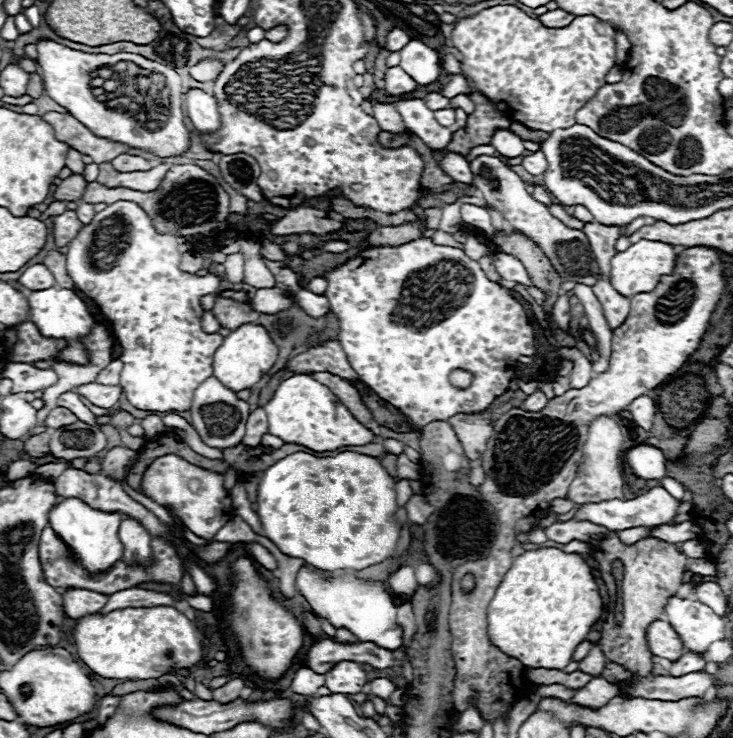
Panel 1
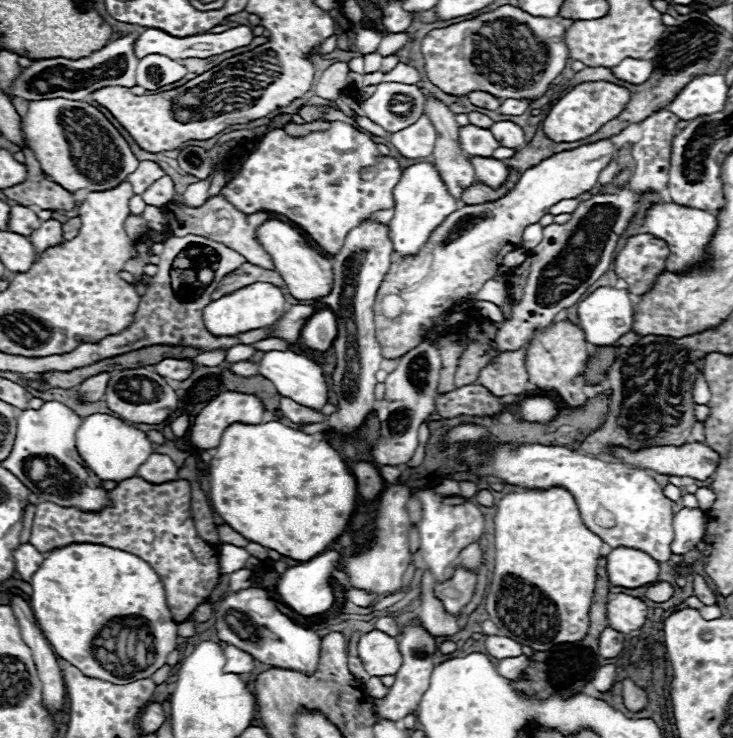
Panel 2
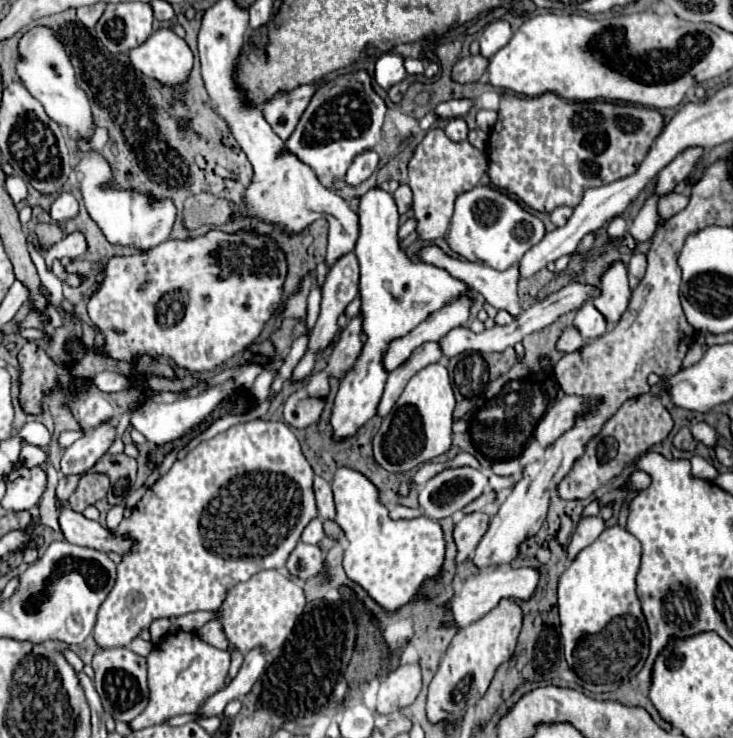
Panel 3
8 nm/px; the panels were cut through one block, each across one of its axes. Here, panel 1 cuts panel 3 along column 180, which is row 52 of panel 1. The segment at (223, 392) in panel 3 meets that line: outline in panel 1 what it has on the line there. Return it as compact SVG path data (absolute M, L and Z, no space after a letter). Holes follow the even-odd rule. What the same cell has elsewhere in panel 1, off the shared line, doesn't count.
M410 40L400 50L400 64L398 66L422 86L434 82L442 70L442 62L440 62L438 52L428 48L420 40Z

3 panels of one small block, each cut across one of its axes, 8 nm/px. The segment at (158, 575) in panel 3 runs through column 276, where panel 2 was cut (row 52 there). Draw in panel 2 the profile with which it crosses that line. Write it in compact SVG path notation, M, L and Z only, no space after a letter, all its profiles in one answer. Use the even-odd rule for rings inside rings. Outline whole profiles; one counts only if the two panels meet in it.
M500 6L492 12L480 14L478 18L428 32L422 40L424 70L430 82L448 94L462 96L474 90L482 90L504 100L506 98L538 100L568 62L564 32L566 32L566 26L562 24L560 18L538 18L514 6Z

